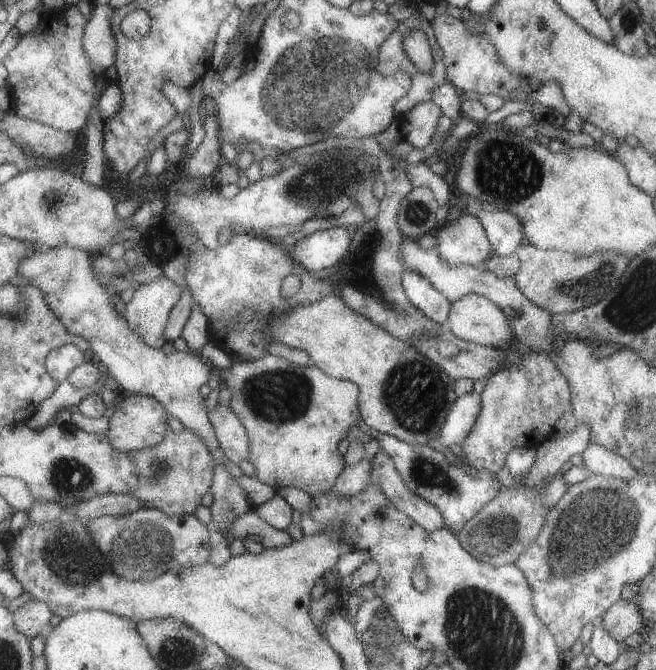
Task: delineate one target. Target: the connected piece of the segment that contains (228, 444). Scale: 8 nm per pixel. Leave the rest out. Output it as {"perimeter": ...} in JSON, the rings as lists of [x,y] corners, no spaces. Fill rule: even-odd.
{"perimeter":[[[224,404],[213,408],[210,413],[219,441],[229,460],[236,464],[249,460],[251,438],[242,417],[239,417],[230,405]]]}

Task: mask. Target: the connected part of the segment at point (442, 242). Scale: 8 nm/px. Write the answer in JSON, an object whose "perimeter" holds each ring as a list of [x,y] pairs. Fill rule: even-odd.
{"perimeter":[[[470,213],[438,226],[435,235],[439,258],[452,266],[482,266],[493,254],[481,220]]]}

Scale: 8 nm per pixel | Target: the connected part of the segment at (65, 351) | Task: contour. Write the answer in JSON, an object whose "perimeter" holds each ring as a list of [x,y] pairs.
{"perimeter":[[[78,345],[60,347],[48,355],[47,367],[56,380],[61,383],[65,380],[68,381],[76,368],[82,367],[84,363],[88,362],[88,353]]]}

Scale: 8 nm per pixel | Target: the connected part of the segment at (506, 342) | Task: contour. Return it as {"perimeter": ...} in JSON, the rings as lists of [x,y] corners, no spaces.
{"perimeter":[[[466,295],[454,301],[448,310],[448,320],[444,324],[446,330],[465,341],[494,348],[515,347],[511,343],[515,334],[508,317],[499,306],[480,295]]]}

